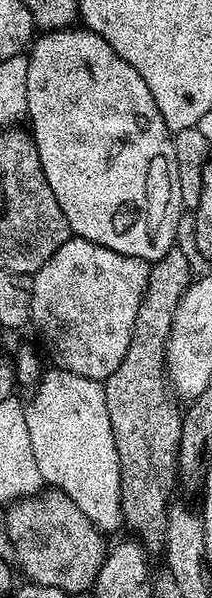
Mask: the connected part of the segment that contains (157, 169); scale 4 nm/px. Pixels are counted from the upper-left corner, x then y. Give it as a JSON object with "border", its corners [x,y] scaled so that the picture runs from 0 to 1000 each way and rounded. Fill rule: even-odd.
{"border":[[[335,43],[321,47],[259,47],[250,50],[203,52],[137,75],[132,92],[132,171],[123,172],[123,194],[132,201],[160,206],[151,226],[160,242],[189,258],[189,278],[208,284],[208,298],[226,311],[245,311],[245,324],[264,324],[264,338],[283,338],[283,351],[302,351],[302,365],[321,365],[330,386],[354,395],[387,395],[401,401],[429,401],[458,408],[509,411],[566,425],[604,425],[623,431],[660,431],[693,438],[722,438],[774,431],[774,425],[802,420],[821,401],[840,395],[840,373],[858,368],[868,349],[858,333],[849,331],[849,291],[830,291],[830,251],[821,249],[821,229],[783,214],[774,197],[755,197],[755,184],[736,184],[736,171],[717,164],[717,151],[679,144],[679,130],[642,124],[642,117],[472,57],[429,54],[401,43]],[[406,187],[443,187],[443,194],[491,206],[538,206],[538,221],[481,214],[462,221],[462,276],[425,281],[406,288]]]}

